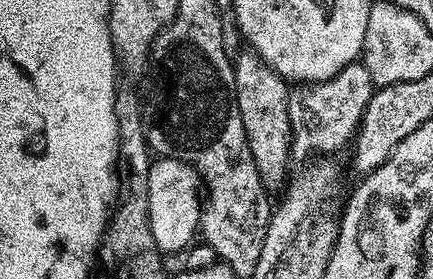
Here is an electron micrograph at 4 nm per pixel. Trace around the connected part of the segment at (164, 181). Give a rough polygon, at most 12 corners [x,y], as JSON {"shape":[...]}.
{"shape":[[177,158],[149,167],[149,231],[162,255],[198,237],[203,178]]}

